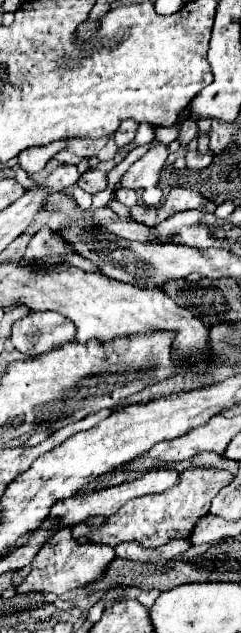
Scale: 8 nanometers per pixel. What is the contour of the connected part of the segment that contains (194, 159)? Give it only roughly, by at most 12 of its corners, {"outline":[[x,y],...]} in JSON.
{"outline":[[191,150],[187,158],[189,168],[207,168],[213,162],[213,152]]}

